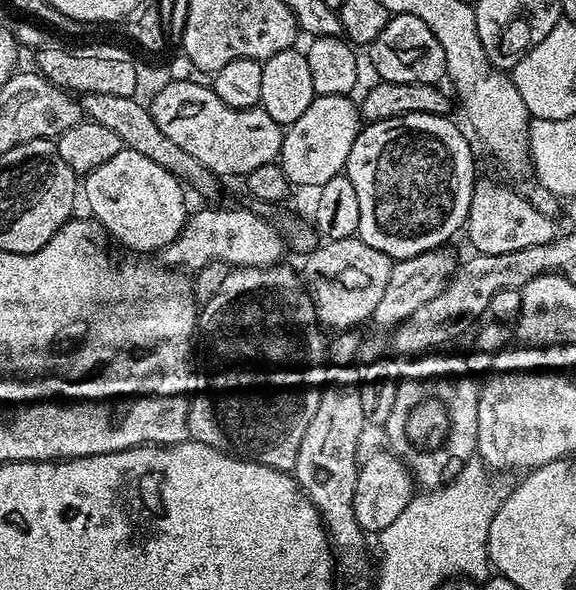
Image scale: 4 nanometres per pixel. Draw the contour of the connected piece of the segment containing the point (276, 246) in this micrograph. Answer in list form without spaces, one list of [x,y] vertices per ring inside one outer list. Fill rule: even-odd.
[[[200,210],[191,215],[188,221],[184,223],[184,227],[182,228],[182,232],[180,235],[174,239],[169,246],[164,247],[162,251],[162,257],[164,257],[163,265],[168,268],[182,268],[178,266],[185,266],[188,270],[200,270],[203,266],[208,266],[211,262],[225,262],[225,267],[235,268],[237,266],[274,266],[277,265],[281,261],[280,258],[284,254],[284,250],[286,251],[286,238],[283,233],[280,234],[276,231],[276,226],[272,222],[267,222],[266,219],[263,218],[260,214],[255,214],[252,210]]]

